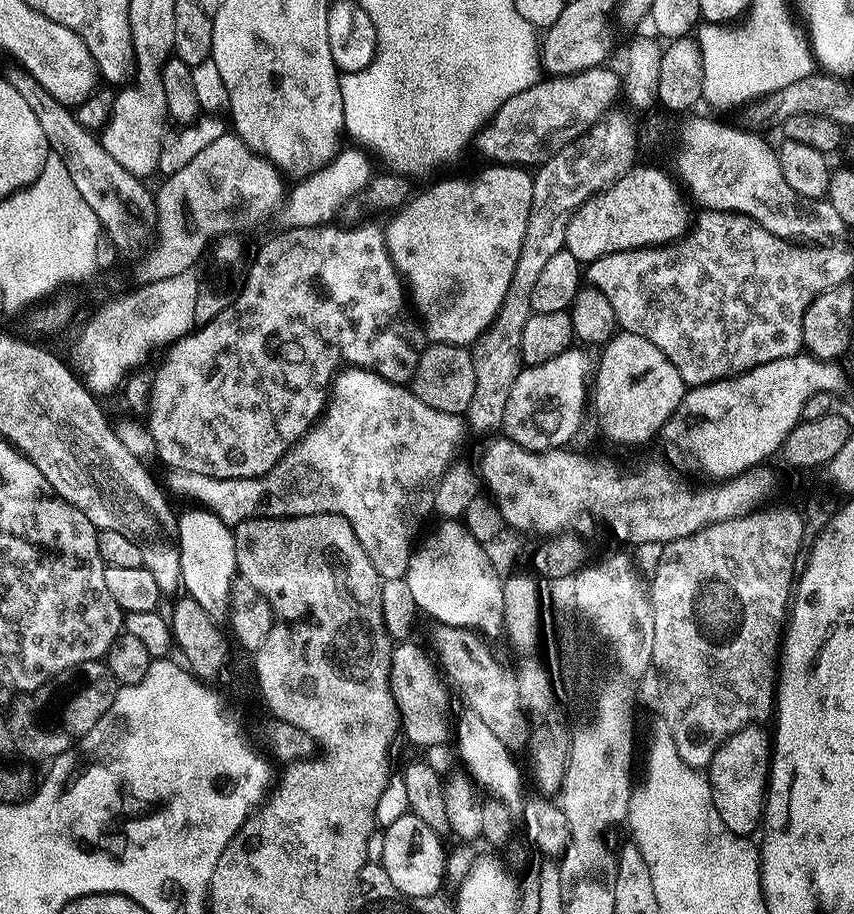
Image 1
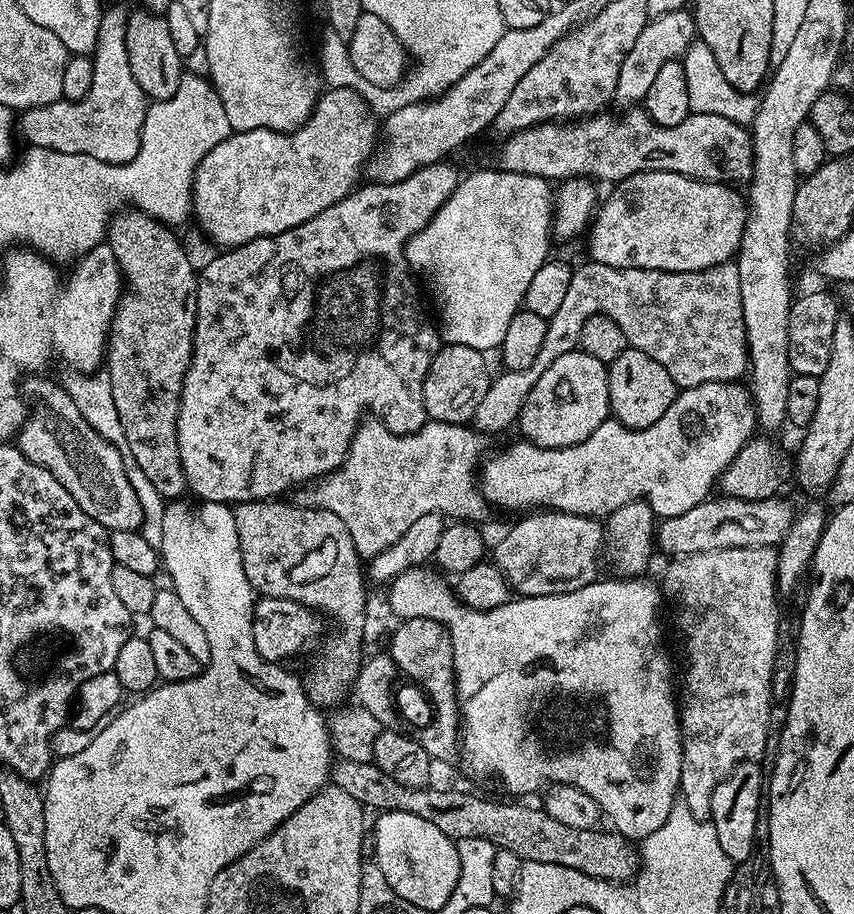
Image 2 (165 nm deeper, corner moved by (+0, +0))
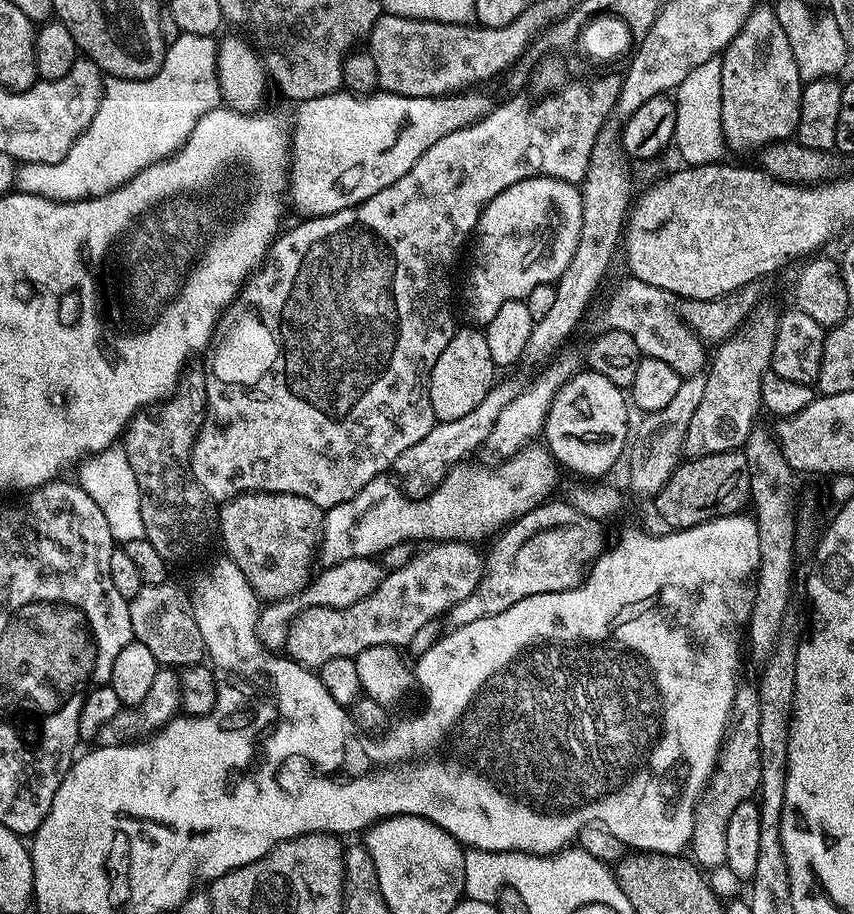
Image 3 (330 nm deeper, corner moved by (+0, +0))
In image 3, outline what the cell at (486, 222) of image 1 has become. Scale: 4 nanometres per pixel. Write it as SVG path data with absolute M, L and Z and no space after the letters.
M535 176L502 190L481 209L470 244L472 265L464 284L464 304L472 319L469 321L486 326L498 314L502 302L524 300L534 286L555 284L574 258L581 228L582 202L577 185Z

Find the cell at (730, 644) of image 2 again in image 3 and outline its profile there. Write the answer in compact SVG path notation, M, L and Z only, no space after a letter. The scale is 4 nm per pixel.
M737 687L732 699L730 723L716 755L716 765L704 785L692 815L690 856L701 869L725 867L726 825L730 814L742 802L753 799L760 791L760 743L758 742L758 694L755 687Z

